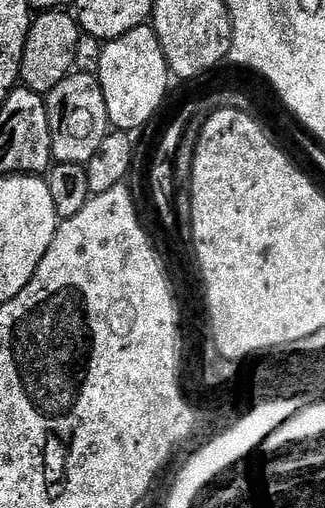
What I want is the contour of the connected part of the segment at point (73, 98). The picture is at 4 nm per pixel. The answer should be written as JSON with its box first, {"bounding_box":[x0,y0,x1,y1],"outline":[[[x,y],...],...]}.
{"bounding_box":[45,73,111,164],"outline":[[[96,73],[70,74],[49,91],[45,98],[45,107],[49,109],[54,159],[57,162],[88,164],[95,152],[99,152],[103,140],[111,133],[107,100],[103,96],[103,88],[97,81]]]}

